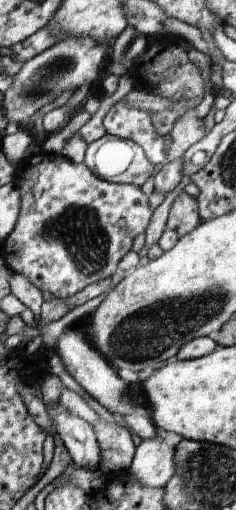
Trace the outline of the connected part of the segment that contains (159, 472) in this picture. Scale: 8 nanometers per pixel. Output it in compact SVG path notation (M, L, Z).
M157 435L151 440L142 440L135 447L135 454L128 471L145 486L163 488L175 475L175 448L167 445Z

